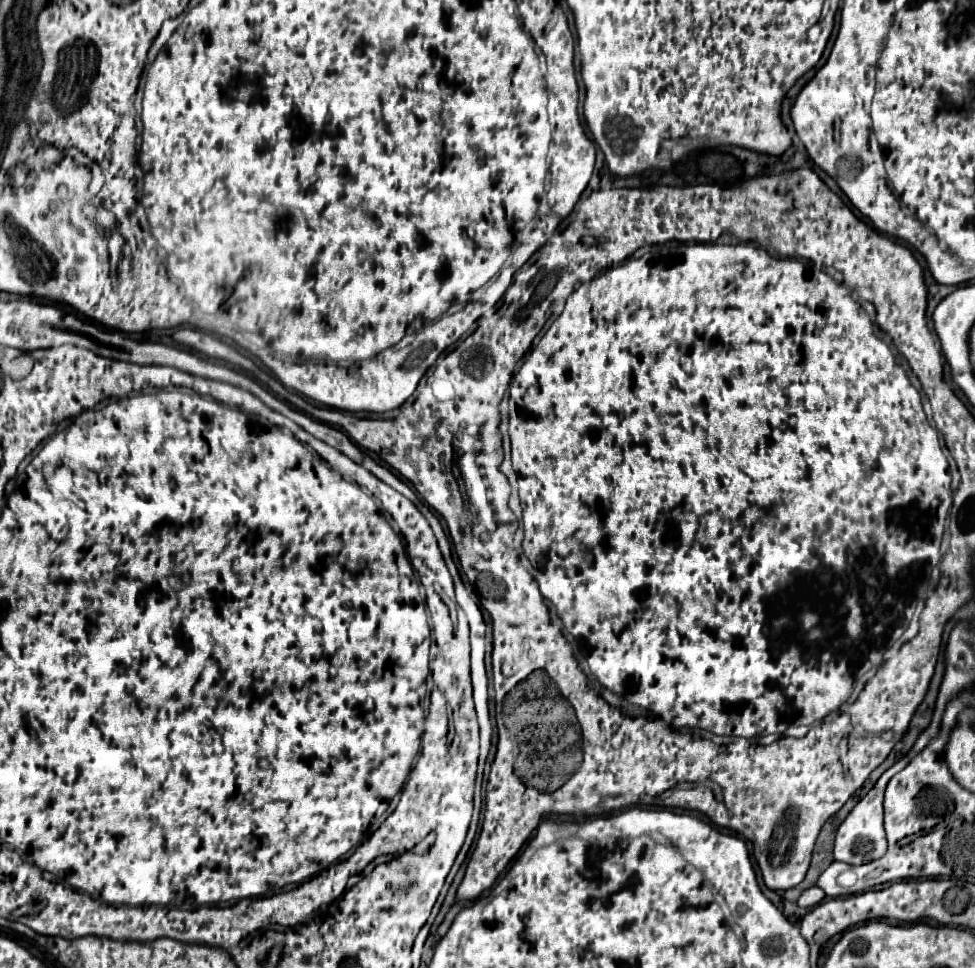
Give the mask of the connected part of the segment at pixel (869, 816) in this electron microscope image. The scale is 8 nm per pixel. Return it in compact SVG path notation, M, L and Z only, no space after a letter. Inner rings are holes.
M909 754L905 758L901 758L893 768L889 768L879 780L877 784L865 794L863 800L859 800L855 804L855 808L849 812L849 816L843 820L843 824L837 828L837 836L835 836L835 848L833 848L833 858L837 862L845 862L845 864L865 864L871 862L875 858L881 858L881 854L885 854L887 850L887 840L885 840L885 830L883 830L883 794L885 788L889 784L889 780L909 764Z

